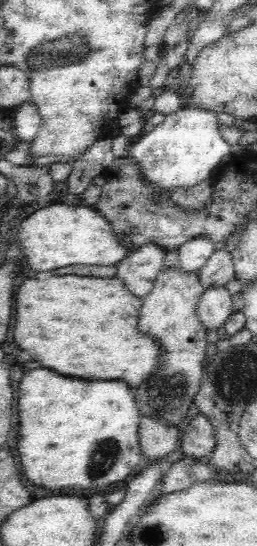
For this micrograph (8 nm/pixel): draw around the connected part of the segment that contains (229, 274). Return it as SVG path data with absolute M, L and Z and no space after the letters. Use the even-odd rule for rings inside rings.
M225 249L216 250L196 274L202 289L226 287L225 285L234 277L231 252Z

